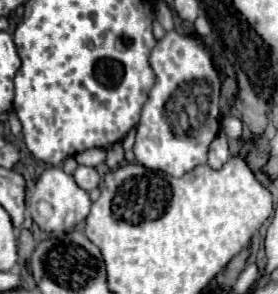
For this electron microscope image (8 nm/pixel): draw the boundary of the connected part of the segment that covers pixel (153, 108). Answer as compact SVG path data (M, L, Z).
M166 32L150 56L150 64L158 76L136 128L134 158L138 164L172 176L182 176L200 164L206 164L208 144L220 130L220 80L212 64L210 52L200 44L198 36L180 36Z

